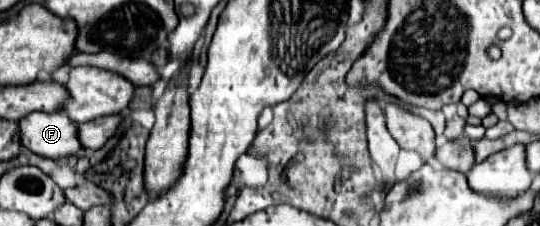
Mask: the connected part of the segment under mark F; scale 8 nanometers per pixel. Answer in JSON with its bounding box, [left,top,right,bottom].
[20,113,84,159]

